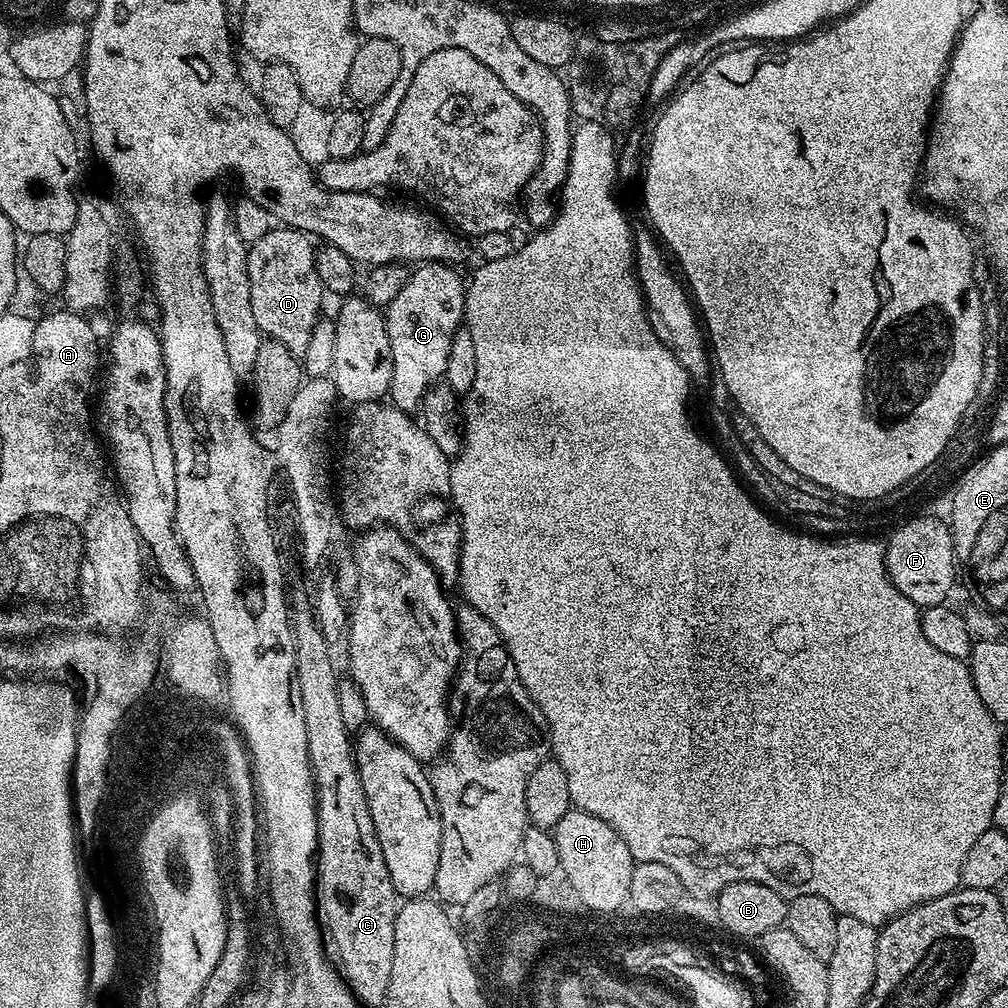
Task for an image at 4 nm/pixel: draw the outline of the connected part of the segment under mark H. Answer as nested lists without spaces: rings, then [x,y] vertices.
[[[569,810],[562,818],[562,822],[556,824],[554,835],[558,846],[560,866],[564,867],[567,872],[572,872],[572,884],[580,888],[580,896],[584,896],[588,904],[596,904],[596,908],[612,908],[614,904],[620,904],[620,896],[626,895],[626,890],[630,885],[634,861],[630,854],[630,846],[626,846],[618,830],[614,830],[614,826],[602,822],[602,818],[594,814]]]

